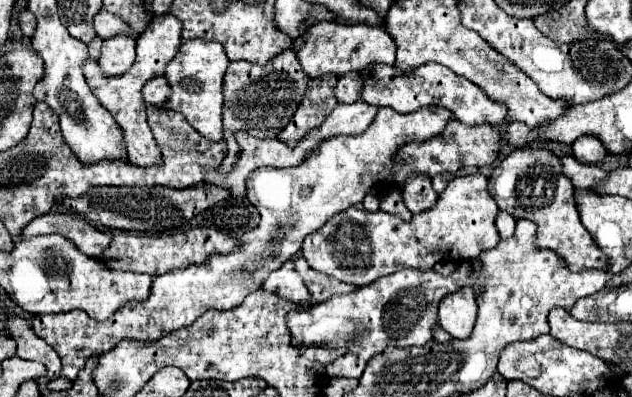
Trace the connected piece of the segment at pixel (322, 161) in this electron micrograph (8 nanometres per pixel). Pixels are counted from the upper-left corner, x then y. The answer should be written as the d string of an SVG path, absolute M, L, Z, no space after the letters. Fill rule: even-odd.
M382 107L378 111L374 123L362 135L332 137L332 139L324 141L322 145L318 145L318 149L314 149L314 153L310 153L310 157L306 157L306 161L300 167L288 167L288 169L266 167L266 169L258 169L258 171L250 173L250 177L246 181L246 197L252 205L256 205L262 221L256 229L242 235L242 249L238 249L238 253L216 255L216 257L210 257L210 261L206 261L206 265L190 265L190 269L176 269L174 273L154 277L148 301L124 305L106 321L94 321L80 309L72 309L68 313L36 315L32 321L34 333L40 339L44 339L48 345L52 345L54 351L58 353L58 357L62 359L62 377L66 377L68 381L74 381L78 371L82 369L86 357L90 357L90 353L102 355L102 353L114 349L114 345L122 337L154 341L156 337L162 337L174 329L192 325L208 309L234 309L236 305L242 303L242 299L248 293L262 287L262 281L268 277L268 271L278 269L278 265L282 265L282 261L288 261L290 257L294 257L298 253L306 235L318 231L332 215L336 215L352 205L362 203L362 199L370 193L372 187L386 183L390 179L388 175L392 169L392 157L394 157L394 151L398 151L398 147L402 147L406 141L424 141L424 139L438 135L450 117L452 117L452 113L448 109L426 107L426 109L418 109L418 113L402 115L390 107Z

